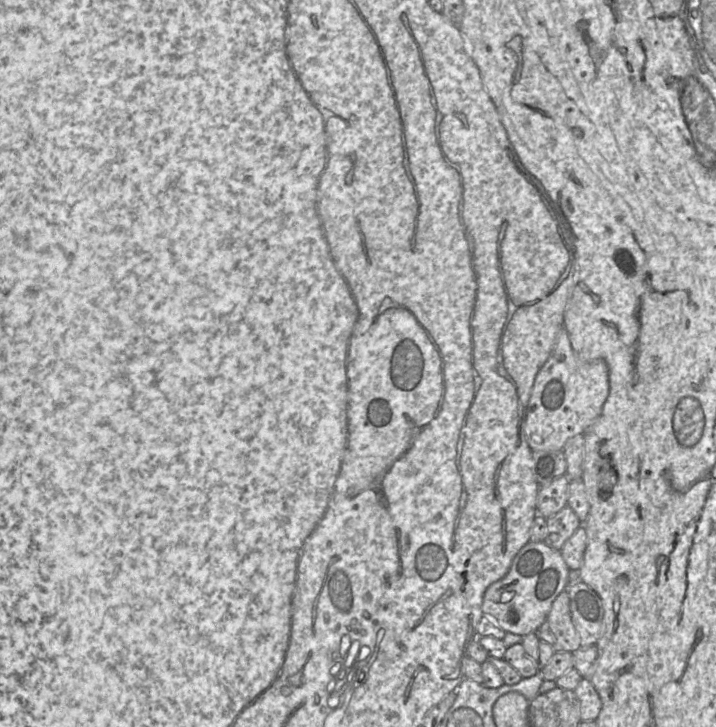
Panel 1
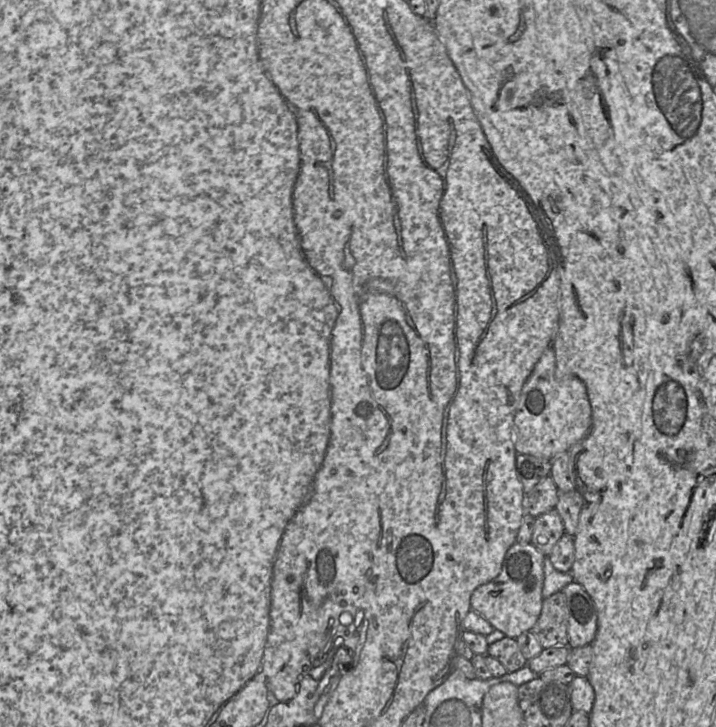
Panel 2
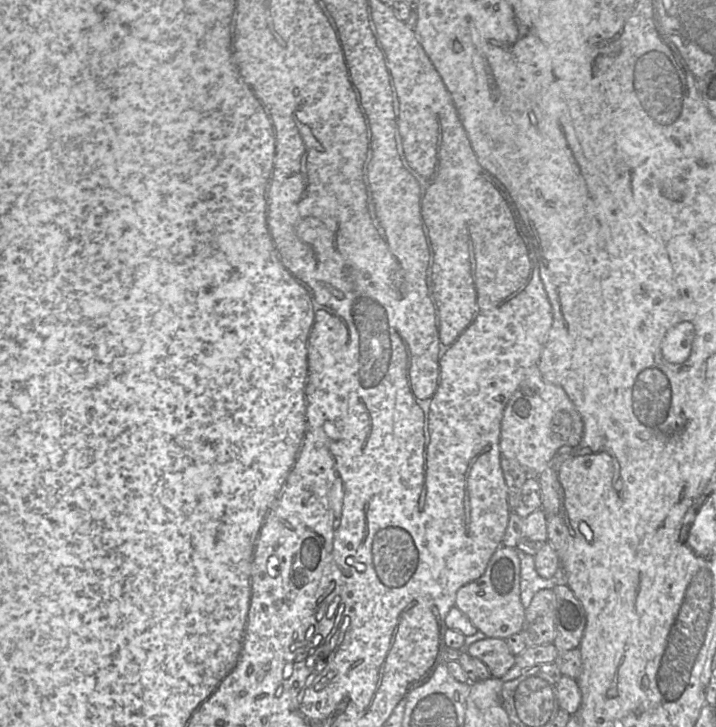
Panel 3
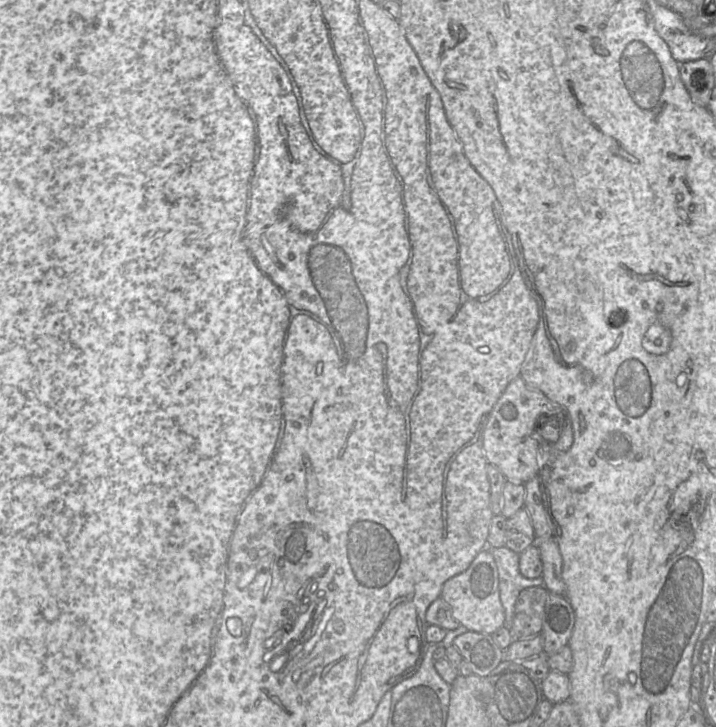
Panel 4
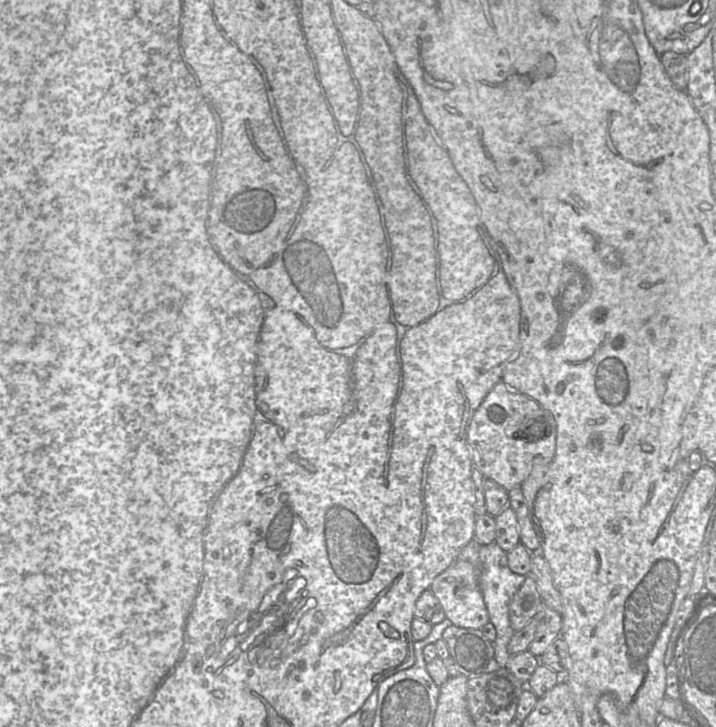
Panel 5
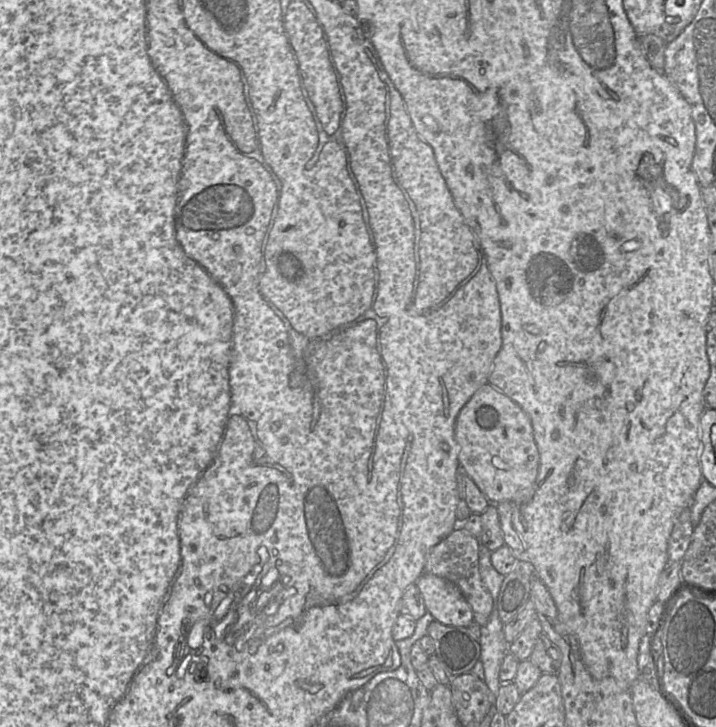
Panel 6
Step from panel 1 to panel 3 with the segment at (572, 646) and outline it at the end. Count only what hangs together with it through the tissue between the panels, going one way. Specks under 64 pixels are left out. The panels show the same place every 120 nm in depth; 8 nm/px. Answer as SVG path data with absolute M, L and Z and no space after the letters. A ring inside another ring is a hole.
M541 589L535 593L525 611L521 634L528 647L553 644L555 629L556 595L552 589Z

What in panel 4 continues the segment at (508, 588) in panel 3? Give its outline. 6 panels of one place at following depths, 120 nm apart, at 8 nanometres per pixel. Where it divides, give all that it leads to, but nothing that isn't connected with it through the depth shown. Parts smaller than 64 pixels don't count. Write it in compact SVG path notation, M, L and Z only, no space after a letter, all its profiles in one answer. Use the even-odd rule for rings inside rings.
M490 549L480 551L465 571L448 579L443 584L440 598L451 606L454 618L466 631L492 635L505 627L498 569Z

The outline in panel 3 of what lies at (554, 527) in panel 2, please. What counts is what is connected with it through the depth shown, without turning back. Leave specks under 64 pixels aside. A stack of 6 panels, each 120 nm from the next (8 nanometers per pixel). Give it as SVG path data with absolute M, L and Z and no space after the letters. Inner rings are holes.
M540 509L523 518L522 534L515 549L535 555L547 542L547 517Z

